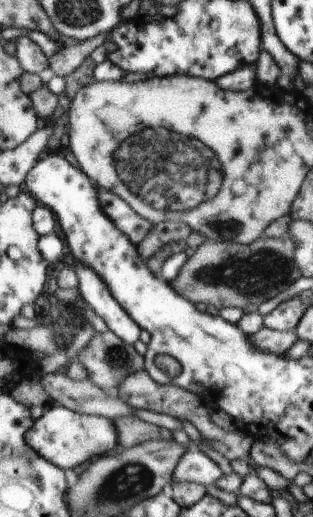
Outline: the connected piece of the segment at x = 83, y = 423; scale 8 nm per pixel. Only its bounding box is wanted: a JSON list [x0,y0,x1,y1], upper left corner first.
[26,404,119,470]

